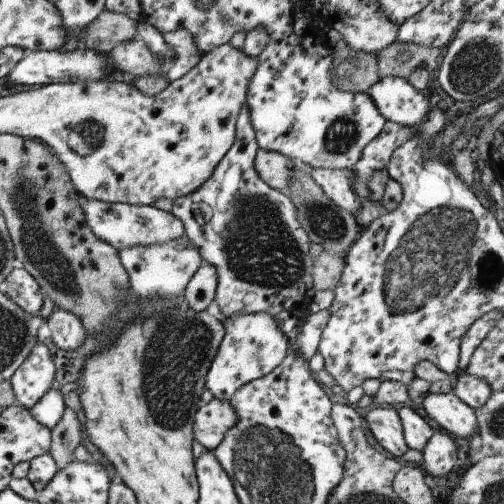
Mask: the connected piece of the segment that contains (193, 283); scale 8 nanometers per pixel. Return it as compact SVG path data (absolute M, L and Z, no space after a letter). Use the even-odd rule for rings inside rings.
M203 263L188 282L185 290L185 304L196 312L204 311L215 299L218 273L210 263Z

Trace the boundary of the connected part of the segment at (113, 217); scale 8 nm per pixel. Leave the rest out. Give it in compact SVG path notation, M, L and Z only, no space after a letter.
M84 195L76 198L86 224L96 234L96 238L104 240L118 252L133 246L152 246L152 244L166 244L170 240L180 238L185 234L182 221L170 211L160 210L153 205L132 205L127 203L109 203L97 200L88 200Z

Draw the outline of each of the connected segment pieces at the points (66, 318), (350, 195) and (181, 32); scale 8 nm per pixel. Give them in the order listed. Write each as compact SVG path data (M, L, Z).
M55 306L47 324L52 332L50 338L64 350L75 350L82 344L82 340L86 340L86 330L80 318L68 310Z
M314 169L311 176L340 208L352 214L360 208L360 198L352 190L352 182L354 182L352 170Z
M178 28L174 32L166 32L162 36L166 40L166 44L174 51L174 64L164 74L169 81L173 82L188 74L200 61L199 55L201 54L199 48L194 44L192 34L184 28Z

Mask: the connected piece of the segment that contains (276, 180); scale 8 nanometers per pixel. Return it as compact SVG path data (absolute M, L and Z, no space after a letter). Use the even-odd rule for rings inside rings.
M259 149L254 160L256 172L273 189L285 192L292 178L293 161L283 154Z

